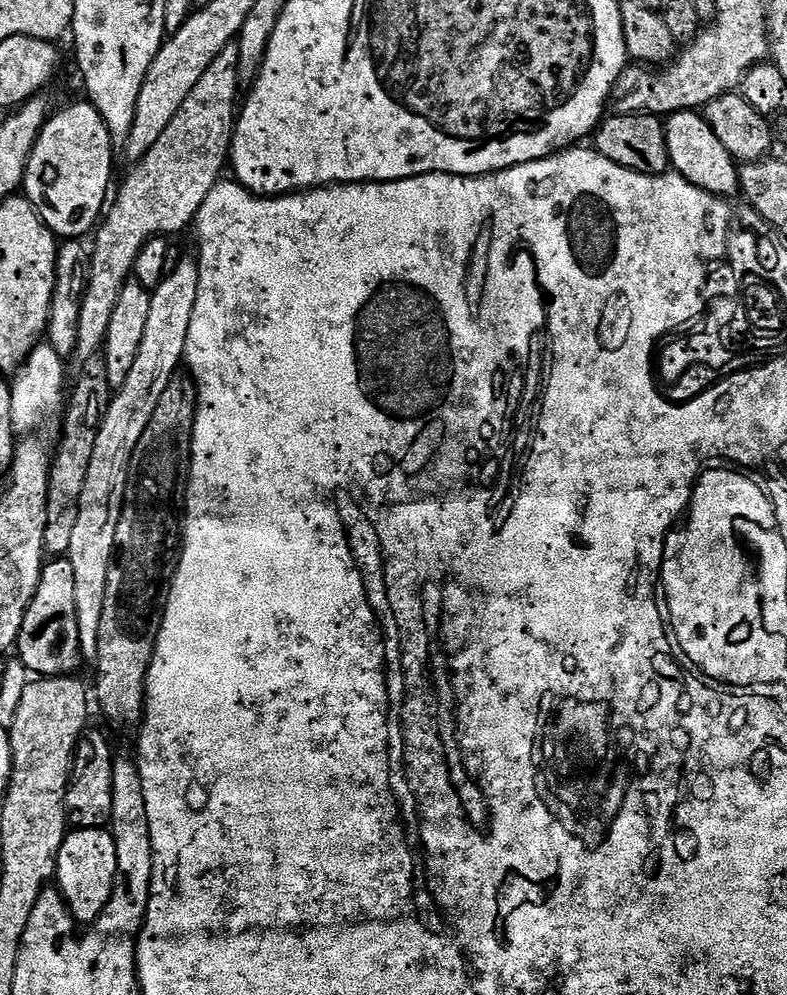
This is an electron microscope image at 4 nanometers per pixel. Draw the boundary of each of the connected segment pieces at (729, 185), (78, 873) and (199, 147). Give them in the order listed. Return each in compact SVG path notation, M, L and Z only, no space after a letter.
M684 111L672 113L665 119L664 133L669 163L673 171L689 181L695 188L706 190L712 196L727 198L740 192L737 161L709 128L701 113Z
M77 828L65 835L56 859L55 887L64 898L77 925L95 925L104 909L112 903L118 875L118 850L115 835L108 828Z
M233 42L226 46L226 50L222 50L222 54L218 54L218 58L214 58L214 62L210 62L210 66L206 66L206 74L198 78L198 86L190 90L178 114L170 118L170 126L162 130L162 138L158 138L158 142L154 142L154 146L150 146L148 153L133 167L136 169L125 178L116 201L114 196L106 215L99 221L94 232L96 241L93 242L92 248L90 244L88 285L82 298L82 314L78 314L78 342L74 353L77 361L88 360L103 349L106 330L110 328L110 317L114 314L118 294L135 273L136 259L142 246L146 246L148 240L171 237L171 232L180 232L187 224L189 227L195 221L202 202L206 202L206 194L210 194L212 187L221 179L220 171L226 168L226 161L230 156L232 133L238 115L236 86L240 83L238 46Z

